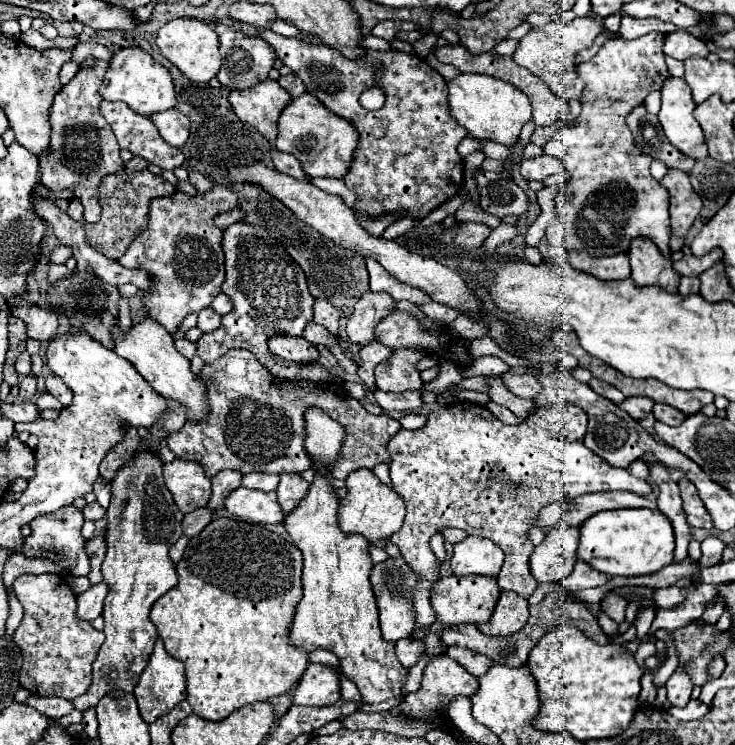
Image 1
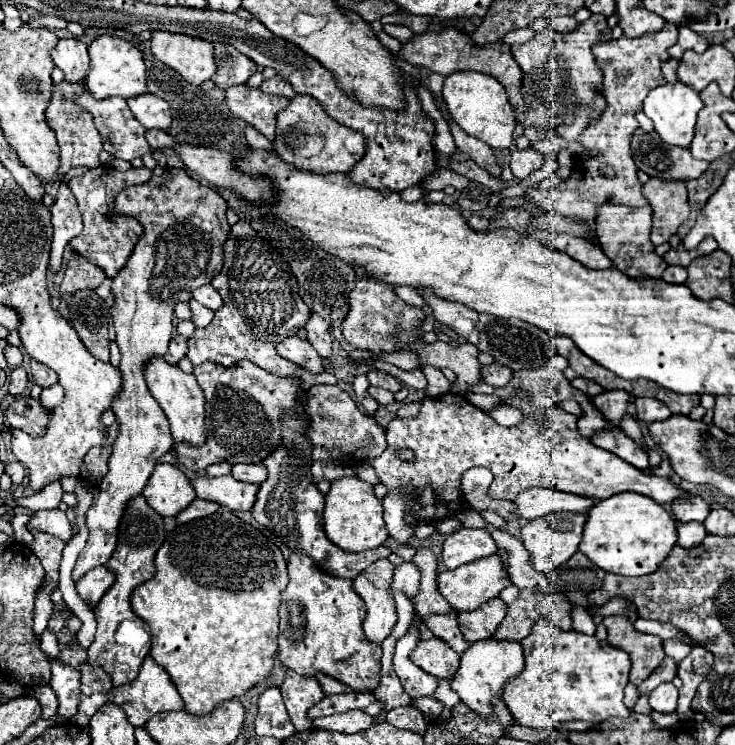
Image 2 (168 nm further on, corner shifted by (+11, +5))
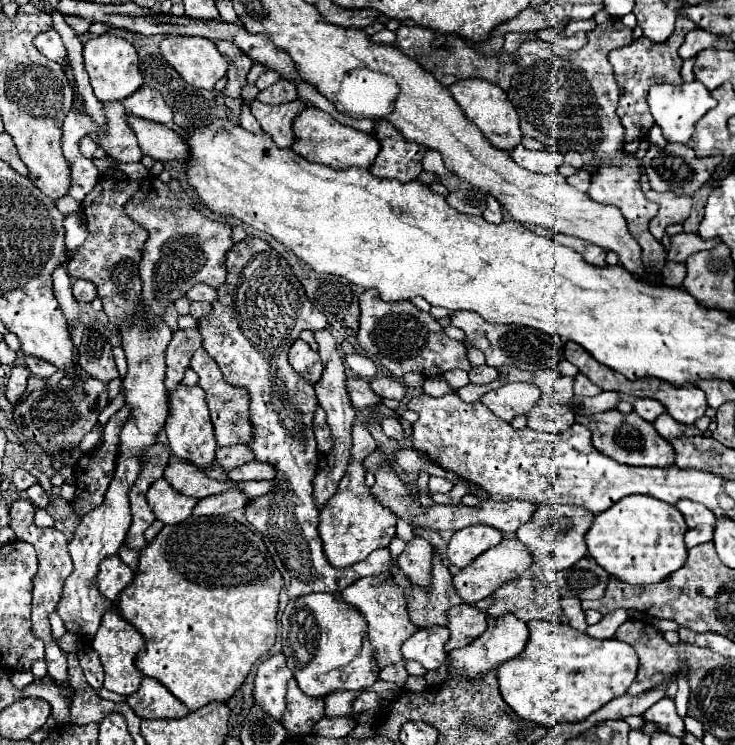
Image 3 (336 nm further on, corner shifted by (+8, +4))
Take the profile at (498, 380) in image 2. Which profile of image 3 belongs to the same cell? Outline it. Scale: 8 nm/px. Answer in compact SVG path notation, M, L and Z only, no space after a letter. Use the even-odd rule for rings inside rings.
M477 366L477 368L473 368L471 372L469 372L469 380L473 382L473 384L489 384L489 382L493 382L493 380L497 380L499 378L499 370L497 368L491 368L491 366Z

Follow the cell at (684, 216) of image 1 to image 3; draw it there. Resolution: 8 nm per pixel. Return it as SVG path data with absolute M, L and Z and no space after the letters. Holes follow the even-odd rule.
M655 190L645 192L645 196L651 202L659 204L659 214L649 224L649 230L651 230L651 234L657 240L661 240L665 236L665 228L667 226L671 226L671 224L683 224L689 218L691 204L693 204L689 196L677 196L677 194L671 194L671 192L659 194Z

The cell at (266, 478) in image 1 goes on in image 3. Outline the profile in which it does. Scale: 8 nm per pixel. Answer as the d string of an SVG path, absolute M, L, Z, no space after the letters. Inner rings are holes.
M257 460L247 462L227 474L229 480L237 480L237 482L241 482L241 480L271 480L273 476L275 476L273 466L269 466L267 462L257 462Z

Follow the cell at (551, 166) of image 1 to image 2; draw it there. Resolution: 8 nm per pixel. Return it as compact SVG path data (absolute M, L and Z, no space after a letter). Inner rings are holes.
M516 149L512 151L512 159L510 159L510 167L512 167L512 173L516 179L524 179L528 177L532 171L540 169L544 165L544 155L536 149Z

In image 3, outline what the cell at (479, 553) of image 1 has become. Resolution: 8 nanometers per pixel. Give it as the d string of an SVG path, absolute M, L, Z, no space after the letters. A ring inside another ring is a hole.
M485 524L467 526L451 536L447 558L457 568L465 568L467 564L471 564L471 560L475 560L485 550L497 546L501 540L503 540L503 534L493 526L485 526Z

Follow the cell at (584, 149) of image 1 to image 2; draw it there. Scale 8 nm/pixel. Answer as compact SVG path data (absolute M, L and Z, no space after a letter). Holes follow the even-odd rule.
M666 23L660 33L650 33L638 39L620 37L616 41L600 43L592 47L592 53L596 55L596 61L600 69L604 71L604 97L608 101L606 113L602 113L582 135L580 143L586 149L594 149L598 153L596 159L578 157L578 165L574 167L570 179L562 181L556 189L544 191L544 189L528 189L526 195L542 205L546 211L554 211L560 215L576 215L582 217L590 231L594 233L594 217L596 207L600 201L610 201L618 205L628 207L644 207L648 201L642 197L642 185L636 177L636 165L632 159L630 141L634 131L640 127L636 121L636 109L642 109L642 99L648 95L650 89L664 85L666 79L662 75L662 63L670 59L668 47L678 41L678 25Z

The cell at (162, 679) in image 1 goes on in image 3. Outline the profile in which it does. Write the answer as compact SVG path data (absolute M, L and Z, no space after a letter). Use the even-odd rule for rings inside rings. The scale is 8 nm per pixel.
M143 676L139 690L127 696L127 704L141 720L183 718L189 714L189 708L183 702L179 702L179 698L175 698L163 684L159 684L159 680L151 676Z

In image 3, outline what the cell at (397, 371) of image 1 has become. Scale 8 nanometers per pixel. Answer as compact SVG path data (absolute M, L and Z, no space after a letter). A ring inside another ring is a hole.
M389 376L373 378L373 380L371 380L371 388L373 388L381 398L401 400L401 398L405 396L405 386L403 386L403 382L399 382L397 378L389 378Z

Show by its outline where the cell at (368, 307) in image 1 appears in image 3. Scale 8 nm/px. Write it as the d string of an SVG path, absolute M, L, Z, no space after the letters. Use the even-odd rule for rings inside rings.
M365 290L359 296L361 322L357 342L367 356L377 358L395 378L403 378L407 372L421 372L423 376L443 374L453 368L469 372L473 366L467 360L467 344L445 340L441 336L439 322L429 314L413 306L411 302L383 302L377 290Z

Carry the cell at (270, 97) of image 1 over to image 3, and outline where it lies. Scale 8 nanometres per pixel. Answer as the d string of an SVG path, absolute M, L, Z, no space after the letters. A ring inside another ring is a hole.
M259 100L249 102L251 114L261 124L263 132L267 132L279 148L289 148L293 144L291 124L297 112L305 108L303 100L293 100L287 104L263 104Z

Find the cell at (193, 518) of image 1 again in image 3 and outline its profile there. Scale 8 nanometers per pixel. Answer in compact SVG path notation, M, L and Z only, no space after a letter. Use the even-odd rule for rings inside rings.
M229 490L217 496L209 496L199 500L199 504L193 510L193 516L217 516L217 514L227 514L231 510L237 510L241 506L247 506L247 498L245 494L237 492L237 490Z

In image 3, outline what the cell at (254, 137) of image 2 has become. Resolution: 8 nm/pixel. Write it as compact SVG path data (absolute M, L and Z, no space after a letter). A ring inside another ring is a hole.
M247 102L243 104L243 112L241 112L241 126L243 126L245 130L253 132L253 134L259 134L259 132L263 132L263 130L261 130L261 126L259 126L259 122L255 120L255 116L249 112L249 106L247 106Z

